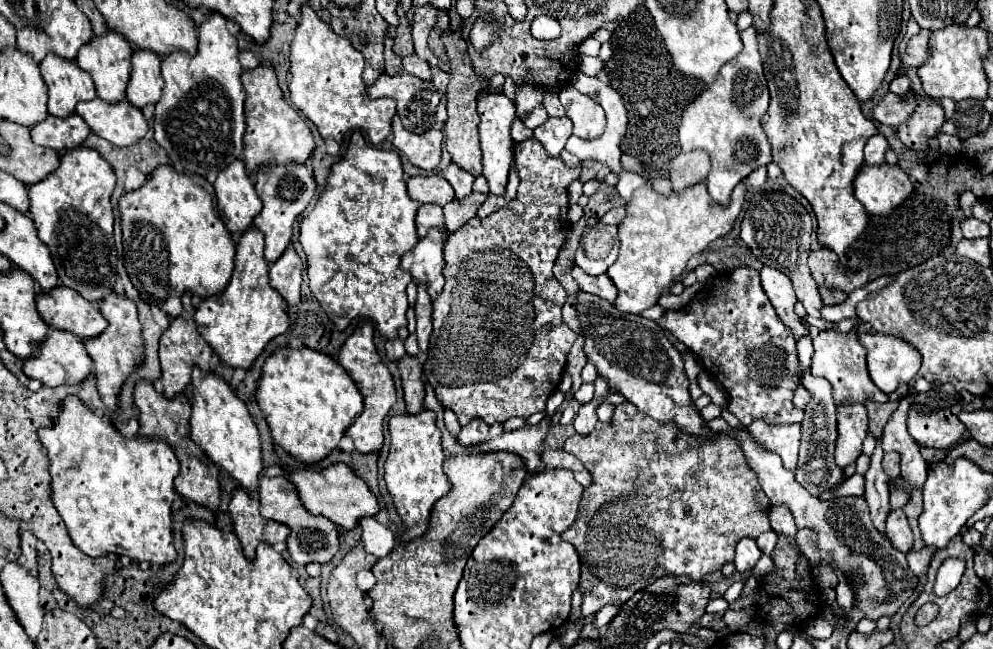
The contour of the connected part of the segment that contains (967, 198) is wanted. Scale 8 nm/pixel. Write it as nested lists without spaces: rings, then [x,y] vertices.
[[[963,191],[961,197],[959,197],[959,205],[961,205],[961,211],[965,217],[971,217],[971,207],[973,203],[977,201],[977,197],[971,193],[971,191]]]

